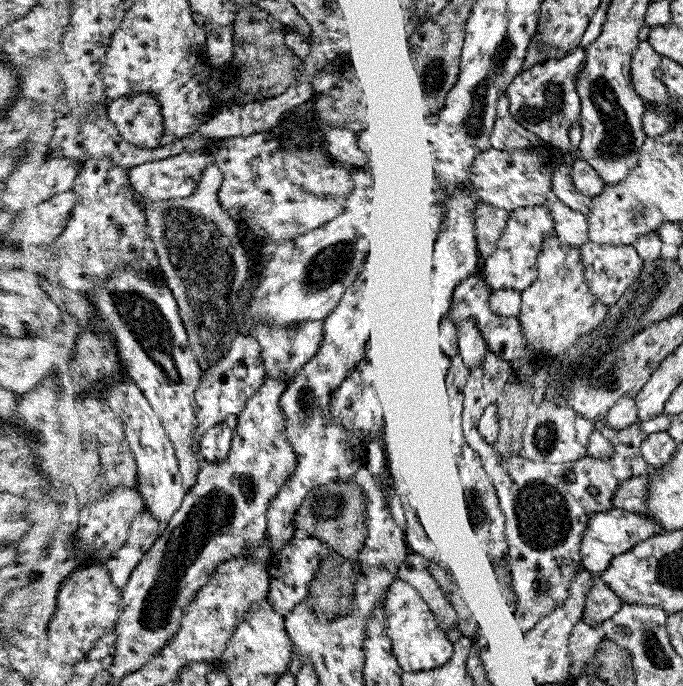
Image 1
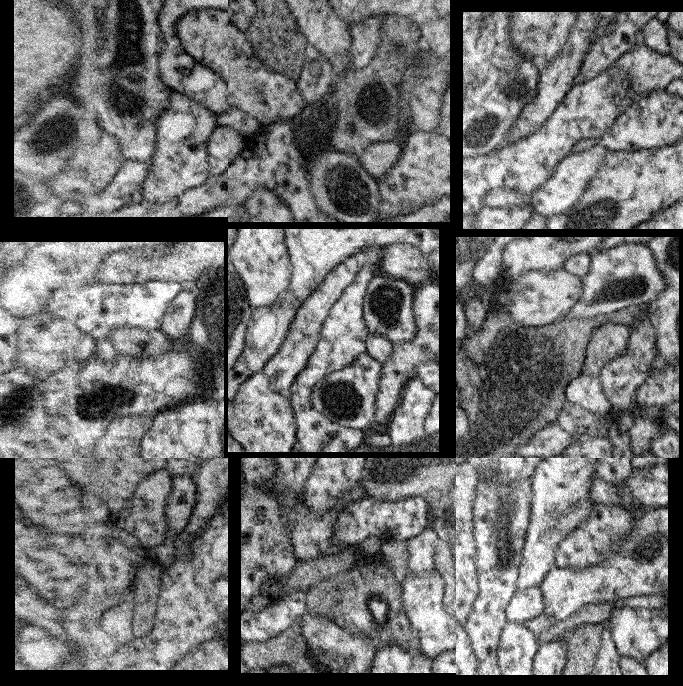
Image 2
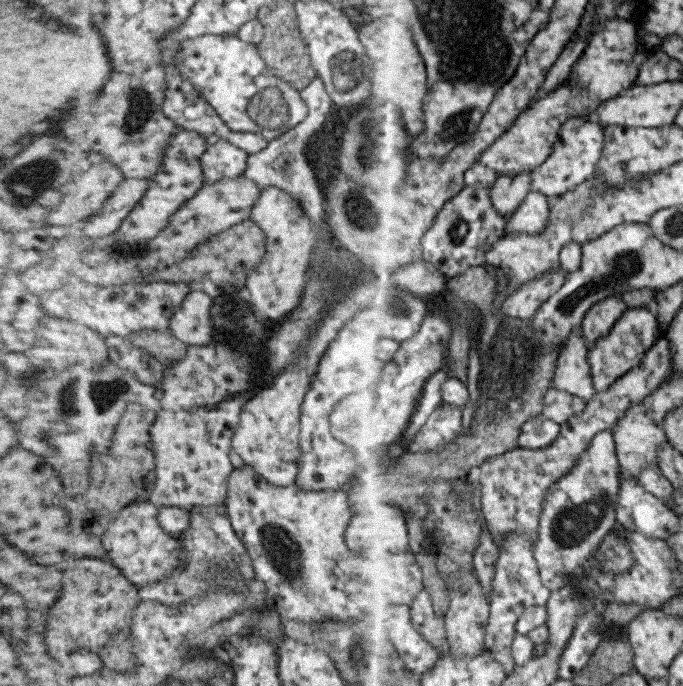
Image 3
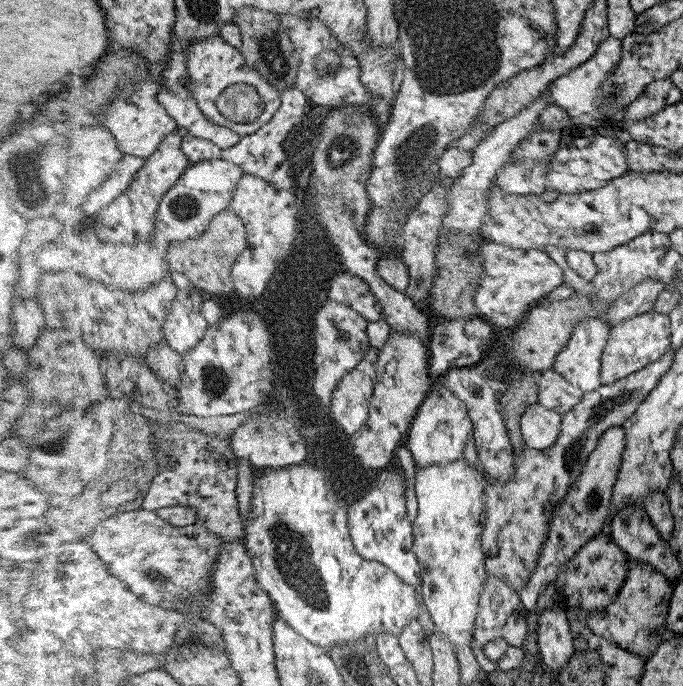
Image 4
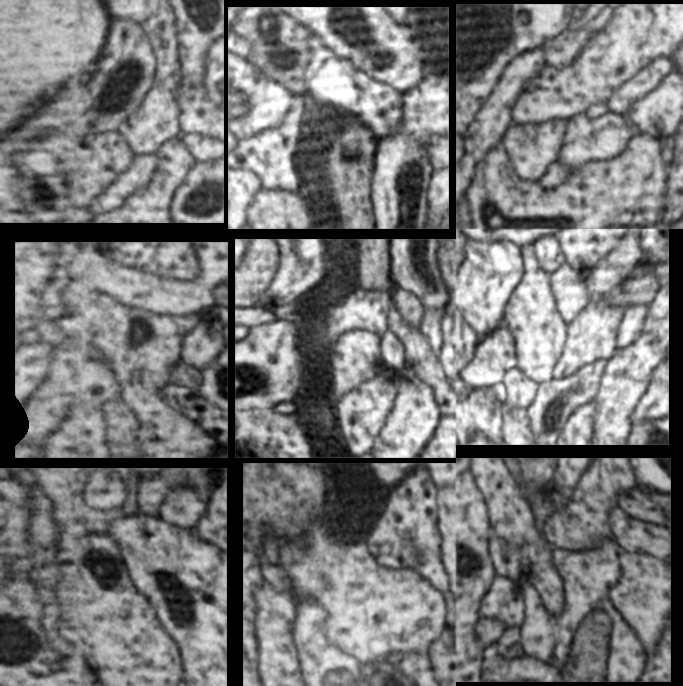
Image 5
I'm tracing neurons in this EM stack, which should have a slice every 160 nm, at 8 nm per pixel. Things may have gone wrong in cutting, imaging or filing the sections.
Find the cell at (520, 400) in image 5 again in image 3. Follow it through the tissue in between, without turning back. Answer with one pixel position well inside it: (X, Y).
(561, 407)

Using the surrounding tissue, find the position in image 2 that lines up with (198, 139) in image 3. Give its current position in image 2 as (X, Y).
(204, 116)

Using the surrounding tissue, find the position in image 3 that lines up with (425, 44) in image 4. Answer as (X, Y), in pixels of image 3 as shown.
(435, 43)

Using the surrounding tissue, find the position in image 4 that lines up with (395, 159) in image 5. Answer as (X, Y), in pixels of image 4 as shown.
(384, 154)

